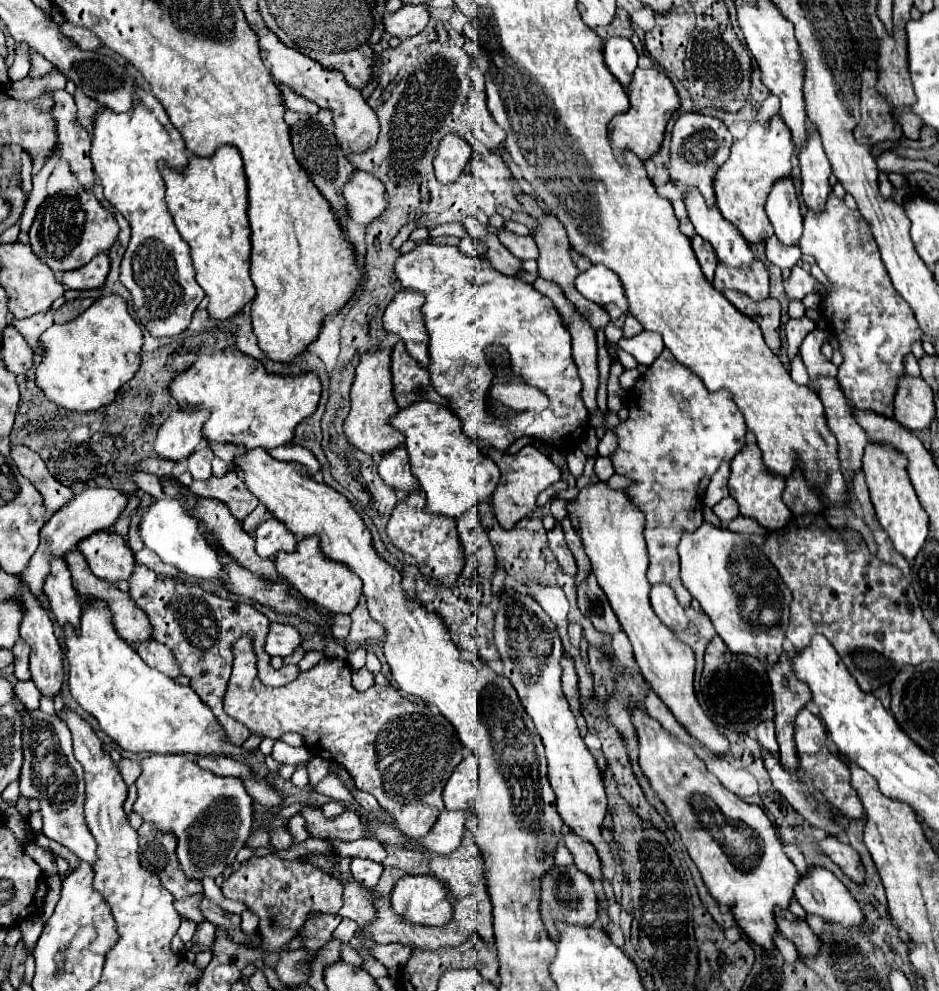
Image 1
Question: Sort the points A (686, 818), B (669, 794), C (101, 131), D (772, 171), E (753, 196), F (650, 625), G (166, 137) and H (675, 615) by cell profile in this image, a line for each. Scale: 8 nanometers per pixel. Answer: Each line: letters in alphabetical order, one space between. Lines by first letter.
A B
C G
D E
F
H

